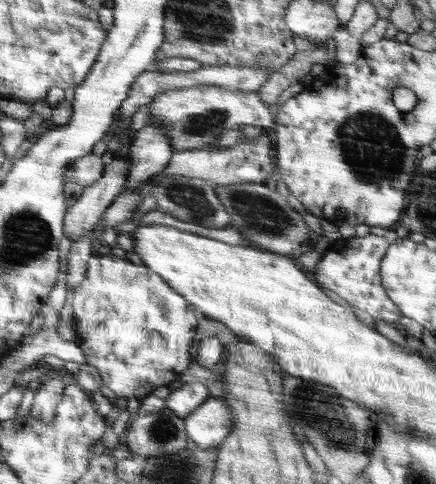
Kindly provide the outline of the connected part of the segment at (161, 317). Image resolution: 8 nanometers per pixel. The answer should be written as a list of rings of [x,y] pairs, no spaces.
[[[112,252],[93,254],[87,264],[84,280],[73,290],[74,343],[84,353],[85,362],[100,371],[104,386],[118,398],[141,400],[156,388],[180,380],[191,363],[190,348],[199,316],[196,307],[170,289],[163,278],[146,265],[136,265]]]

